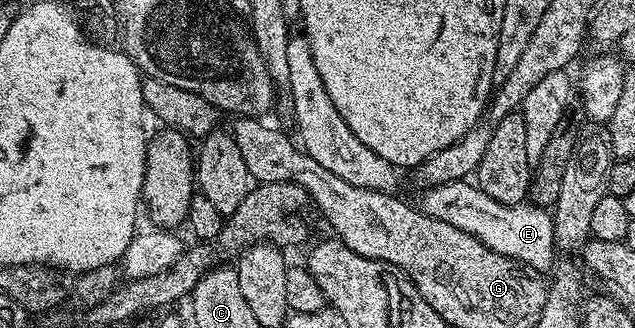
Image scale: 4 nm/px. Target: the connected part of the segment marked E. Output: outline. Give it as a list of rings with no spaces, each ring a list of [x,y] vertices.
[[[468,180],[435,185],[422,193],[425,194],[419,201],[419,207],[427,215],[475,235],[475,239],[483,242],[488,249],[530,265],[532,269],[548,271],[554,268],[553,213],[548,208],[532,203],[504,205]]]

